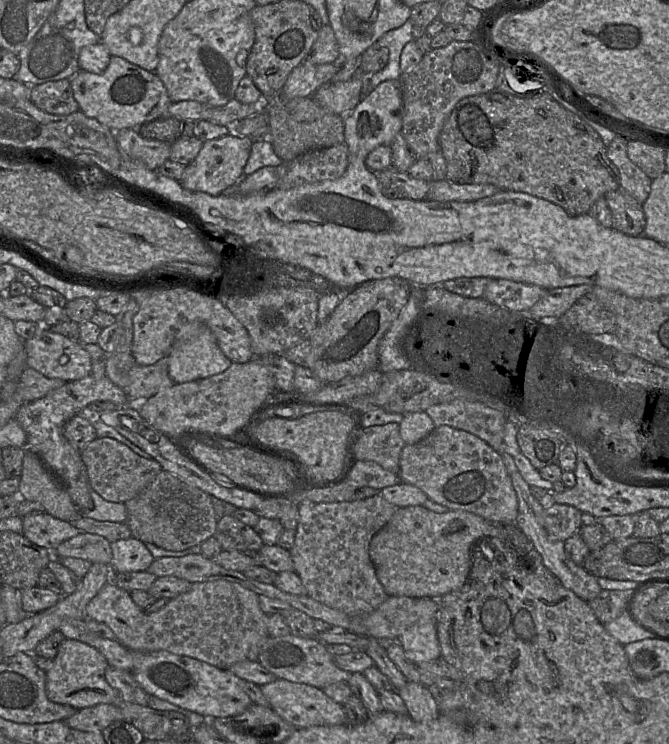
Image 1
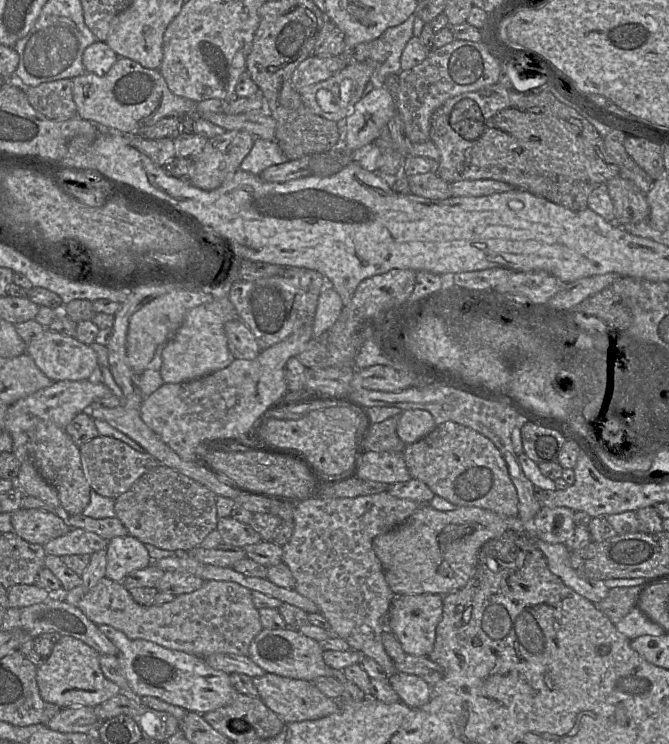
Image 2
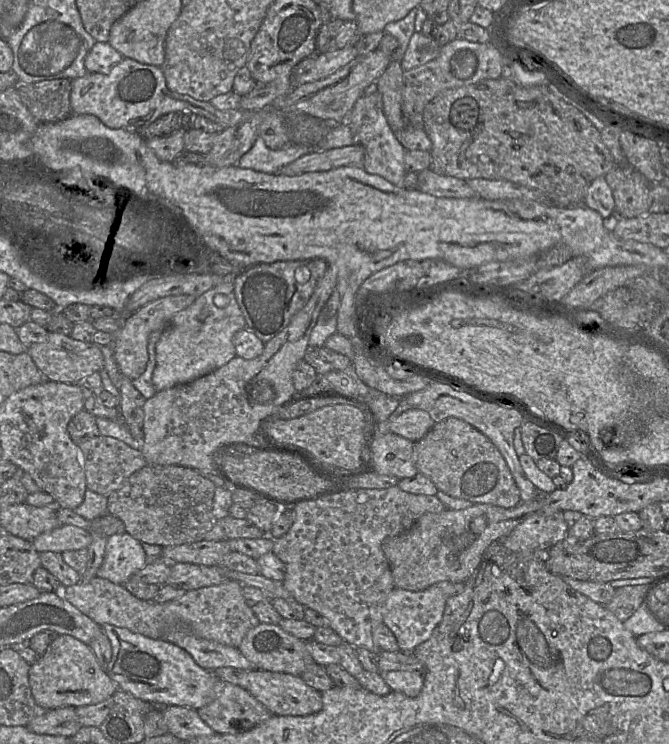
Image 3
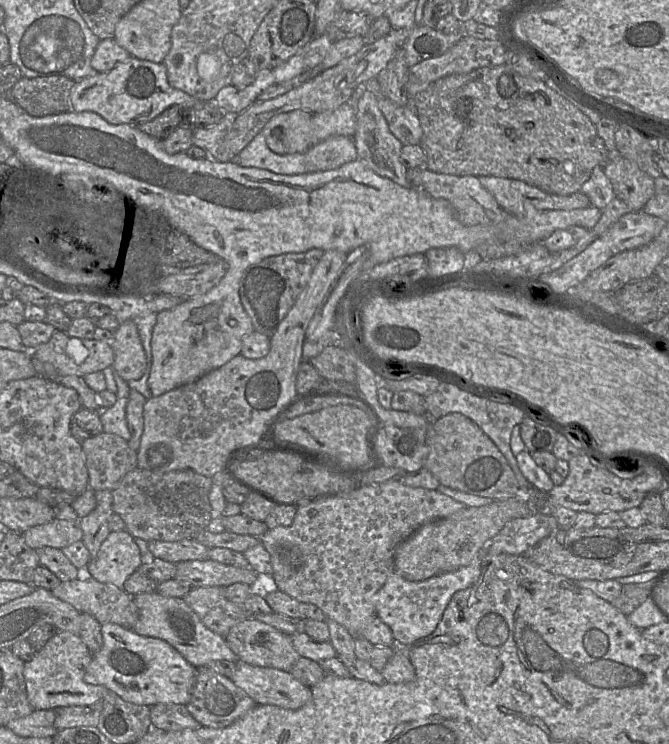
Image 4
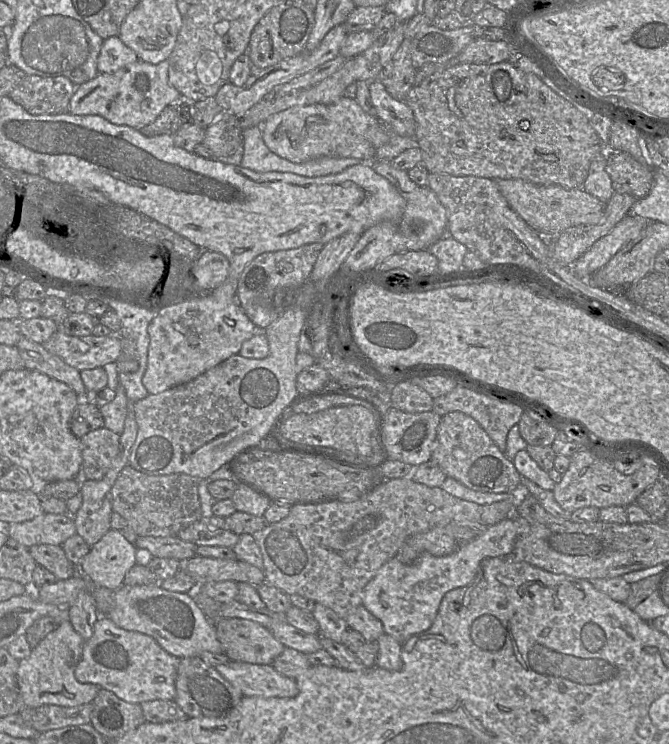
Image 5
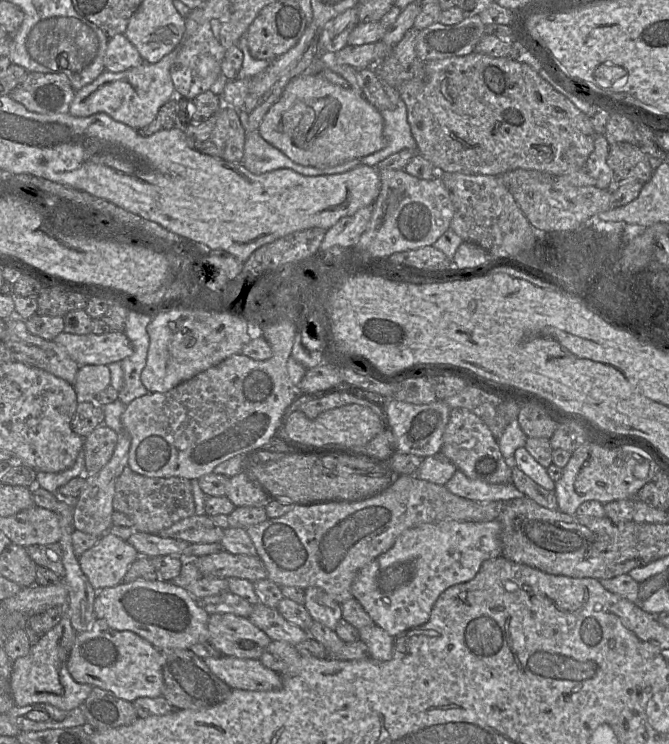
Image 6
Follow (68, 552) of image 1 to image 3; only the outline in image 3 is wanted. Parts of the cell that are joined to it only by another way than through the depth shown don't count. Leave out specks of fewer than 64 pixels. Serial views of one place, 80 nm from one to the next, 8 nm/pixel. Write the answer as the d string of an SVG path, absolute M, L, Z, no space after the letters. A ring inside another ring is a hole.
M60 524L32 540L33 546L39 553L45 551L62 553L67 550L79 550L88 548L91 542L92 536L87 530L69 524Z

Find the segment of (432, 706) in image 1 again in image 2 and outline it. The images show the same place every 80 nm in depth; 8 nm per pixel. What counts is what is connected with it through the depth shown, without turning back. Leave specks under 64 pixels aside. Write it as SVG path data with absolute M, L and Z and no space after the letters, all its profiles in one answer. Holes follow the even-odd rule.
M396 672L388 677L388 682L401 701L411 708L419 708L430 700L431 686L422 678Z

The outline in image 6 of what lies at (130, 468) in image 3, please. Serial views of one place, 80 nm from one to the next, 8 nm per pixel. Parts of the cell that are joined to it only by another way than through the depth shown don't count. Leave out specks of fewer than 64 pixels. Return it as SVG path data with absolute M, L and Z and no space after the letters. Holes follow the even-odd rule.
M105 424L98 426L83 440L85 474L96 474L111 459L118 434Z

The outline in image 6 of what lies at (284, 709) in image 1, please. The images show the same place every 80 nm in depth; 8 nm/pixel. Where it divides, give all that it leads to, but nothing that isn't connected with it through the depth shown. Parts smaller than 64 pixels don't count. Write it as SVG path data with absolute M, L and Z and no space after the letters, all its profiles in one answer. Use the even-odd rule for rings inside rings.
M221 655L203 661L232 689L270 691L282 688L281 675L265 667L260 660Z

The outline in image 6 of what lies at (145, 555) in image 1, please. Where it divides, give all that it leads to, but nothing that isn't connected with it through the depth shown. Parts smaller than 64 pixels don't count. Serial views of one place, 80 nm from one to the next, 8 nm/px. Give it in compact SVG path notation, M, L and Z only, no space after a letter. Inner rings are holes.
M108 531L78 561L92 586L99 591L122 583L137 555L131 544Z

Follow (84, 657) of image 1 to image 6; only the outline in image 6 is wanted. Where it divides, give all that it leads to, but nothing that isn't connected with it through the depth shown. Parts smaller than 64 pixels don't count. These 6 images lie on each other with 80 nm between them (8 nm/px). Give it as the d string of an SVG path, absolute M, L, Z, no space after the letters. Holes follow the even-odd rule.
M67 605L66 606L56 606L56 607L63 607L63 615L61 617L60 622L55 627L53 627L49 632L47 632L45 635L43 635L37 643L32 645L29 653L26 656L20 657L20 658L16 659L15 661L13 661L10 683L11 683L11 691L12 691L12 696L13 696L15 706L23 707L23 706L27 706L27 705L31 705L31 704L49 704L60 710L72 710L74 708L79 707L86 700L86 698L89 696L89 694L93 688L93 686L90 684L76 682L68 671L67 662L68 662L68 658L69 658L70 652L71 652L71 649L73 647L77 632L74 630L74 628L71 624L71 621L69 618L69 613L67 611Z

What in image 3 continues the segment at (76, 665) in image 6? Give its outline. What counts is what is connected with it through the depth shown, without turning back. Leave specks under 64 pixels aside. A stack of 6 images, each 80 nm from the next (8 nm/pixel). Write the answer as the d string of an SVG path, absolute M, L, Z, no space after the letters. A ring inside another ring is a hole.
M104 624L102 628L112 646L108 675L120 690L153 705L178 705L195 710L214 698L217 676L200 667L181 647L111 624Z

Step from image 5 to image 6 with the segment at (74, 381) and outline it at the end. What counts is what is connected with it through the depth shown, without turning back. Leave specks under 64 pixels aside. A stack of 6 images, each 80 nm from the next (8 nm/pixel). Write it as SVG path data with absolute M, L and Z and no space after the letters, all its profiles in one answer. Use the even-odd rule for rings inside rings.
M17 316L6 319L6 333L2 340L10 350L14 361L43 369L70 384L73 384L79 369L79 365L68 355L65 349L54 341L43 339L30 333L25 321Z

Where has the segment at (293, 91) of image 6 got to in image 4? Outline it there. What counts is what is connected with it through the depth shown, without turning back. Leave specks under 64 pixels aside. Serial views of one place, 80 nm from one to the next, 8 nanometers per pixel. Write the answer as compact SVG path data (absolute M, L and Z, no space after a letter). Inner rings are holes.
M346 102L334 110L324 112L307 112L293 110L271 118L263 127L269 149L279 155L304 153L321 141L336 135L353 137L356 130L356 109L351 102Z

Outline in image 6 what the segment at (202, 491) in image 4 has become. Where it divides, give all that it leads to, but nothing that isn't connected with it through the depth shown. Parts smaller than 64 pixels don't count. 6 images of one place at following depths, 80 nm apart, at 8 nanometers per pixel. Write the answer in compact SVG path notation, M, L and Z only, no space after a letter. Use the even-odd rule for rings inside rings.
M124 468L115 483L113 508L133 520L135 531L158 534L174 523L195 515L191 481L185 478L150 478Z

